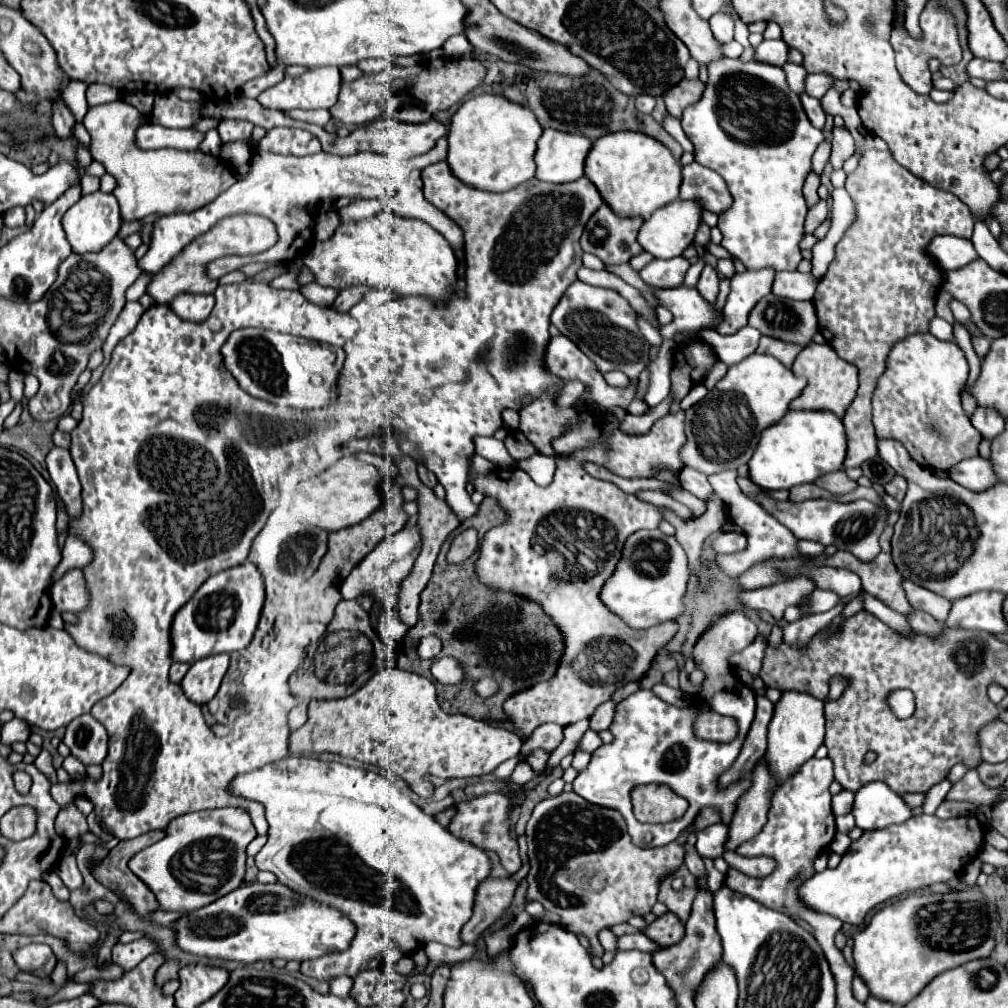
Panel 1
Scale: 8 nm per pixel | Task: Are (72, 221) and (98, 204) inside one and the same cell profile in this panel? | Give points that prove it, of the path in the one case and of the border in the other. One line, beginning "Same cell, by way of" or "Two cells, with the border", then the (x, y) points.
Same cell, by way of (88, 213)

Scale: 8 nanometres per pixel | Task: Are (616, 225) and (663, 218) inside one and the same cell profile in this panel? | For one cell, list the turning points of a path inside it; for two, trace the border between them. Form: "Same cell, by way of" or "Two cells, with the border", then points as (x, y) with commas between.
Two cells, with the border (644, 220), (641, 229), (639, 230), (637, 238), (639, 244), (643, 247), (644, 251)

